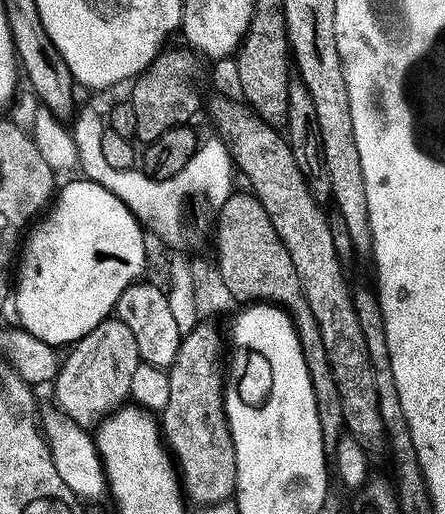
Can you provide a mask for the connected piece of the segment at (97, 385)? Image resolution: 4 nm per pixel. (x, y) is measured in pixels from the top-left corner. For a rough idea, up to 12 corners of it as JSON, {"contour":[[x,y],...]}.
{"contour":[[109,316],[63,355],[55,405],[95,427],[129,397],[138,343]]}

